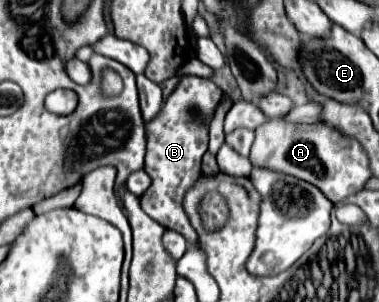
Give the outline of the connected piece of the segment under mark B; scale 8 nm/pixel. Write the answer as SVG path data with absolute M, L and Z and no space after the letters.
M179 75L177 87L165 99L159 113L145 123L145 173L153 179L153 183L141 195L141 209L163 227L181 233L189 243L195 243L195 229L191 227L183 209L183 197L201 174L202 157L209 143L209 129L203 125L203 121L215 109L221 95L223 91L209 79L197 75Z

